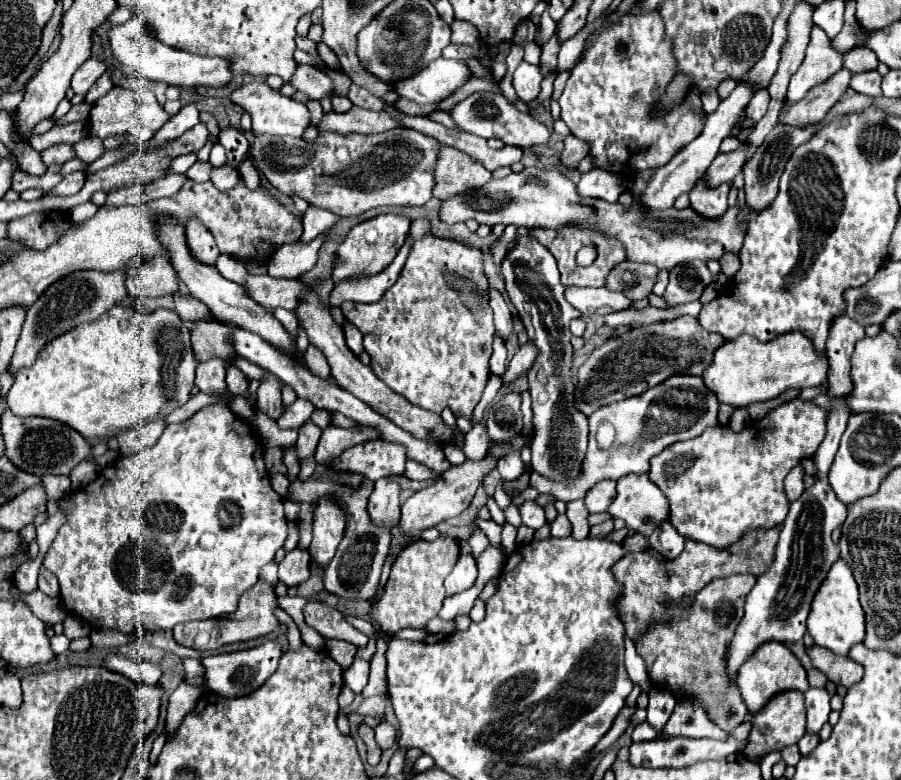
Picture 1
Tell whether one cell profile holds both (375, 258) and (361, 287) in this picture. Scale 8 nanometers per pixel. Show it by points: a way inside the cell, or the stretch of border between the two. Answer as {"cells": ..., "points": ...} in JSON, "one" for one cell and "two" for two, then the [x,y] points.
{"cells":"two","points":[[360,277],[371,277],[379,274],[379,272],[383,272],[395,260],[401,246],[408,240]]}

